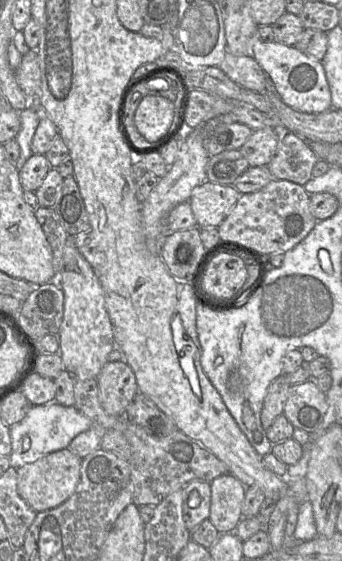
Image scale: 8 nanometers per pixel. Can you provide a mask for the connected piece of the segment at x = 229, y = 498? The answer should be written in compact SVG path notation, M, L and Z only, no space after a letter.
M231 474L210 482L211 507L209 520L220 534L236 529L242 519L242 504L247 487Z

